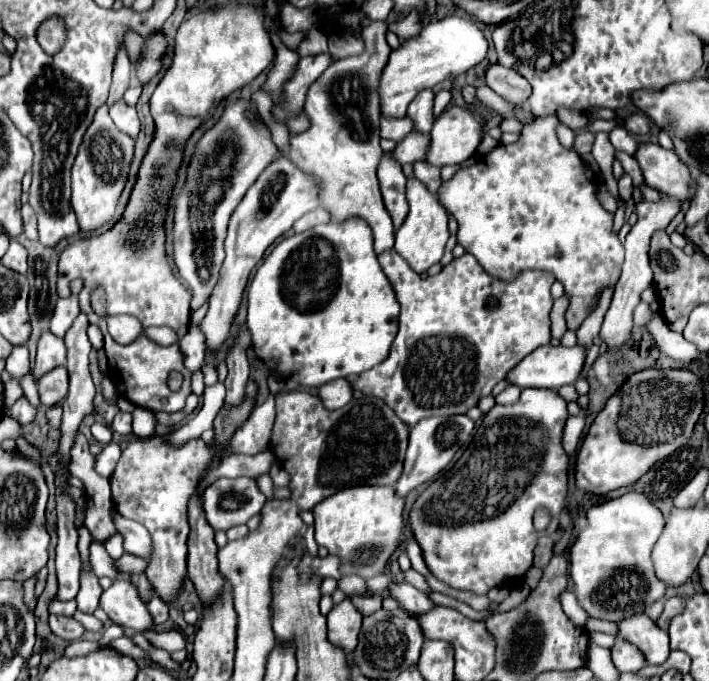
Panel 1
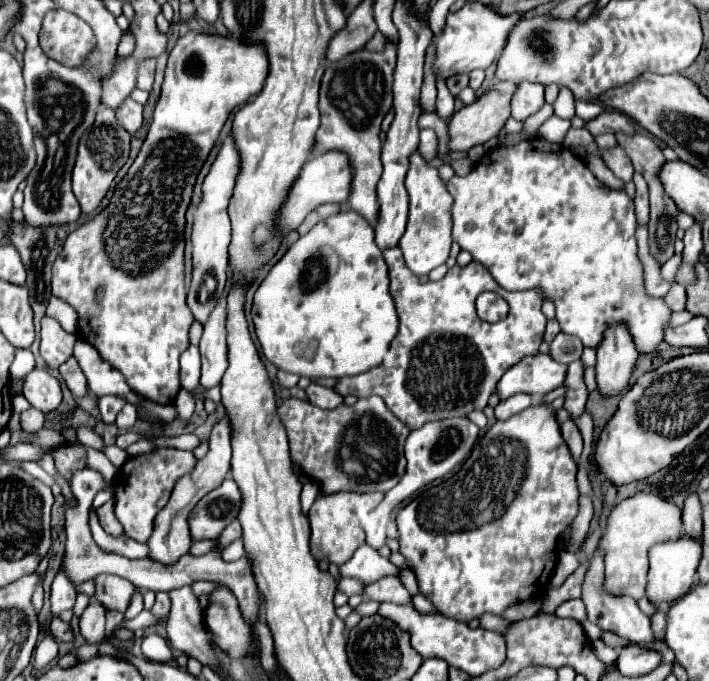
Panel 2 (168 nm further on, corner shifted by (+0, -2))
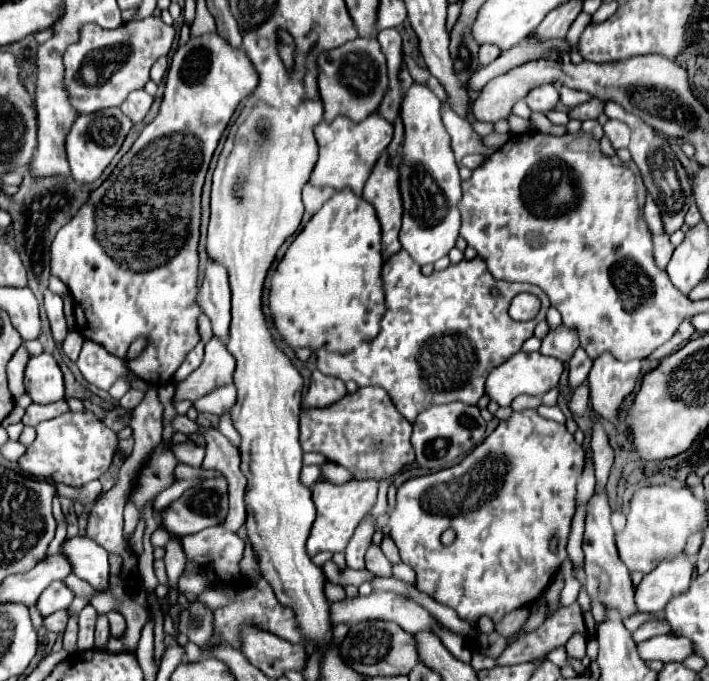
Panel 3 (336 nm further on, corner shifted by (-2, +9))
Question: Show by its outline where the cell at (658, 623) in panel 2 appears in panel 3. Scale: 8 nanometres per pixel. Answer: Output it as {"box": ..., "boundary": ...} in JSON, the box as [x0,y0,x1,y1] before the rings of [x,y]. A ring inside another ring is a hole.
{"box":[633,619,669,645],"boundary":[[[651,619],[647,623],[643,623],[635,633],[633,633],[633,641],[639,645],[651,637],[657,637],[657,635],[665,635],[669,633],[669,625],[667,621],[659,621],[659,619]]]}

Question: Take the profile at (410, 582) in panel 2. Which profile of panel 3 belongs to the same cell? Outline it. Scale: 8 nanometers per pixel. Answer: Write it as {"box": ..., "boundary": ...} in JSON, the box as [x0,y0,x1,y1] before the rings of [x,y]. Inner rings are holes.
{"box":[381,537,401,563],"boundary":[[[383,537],[383,541],[381,541],[381,549],[383,549],[385,557],[387,557],[391,563],[399,563],[399,561],[401,561],[401,559],[399,559],[399,553],[397,553],[397,547],[395,547],[395,543],[393,543],[393,539]]]}

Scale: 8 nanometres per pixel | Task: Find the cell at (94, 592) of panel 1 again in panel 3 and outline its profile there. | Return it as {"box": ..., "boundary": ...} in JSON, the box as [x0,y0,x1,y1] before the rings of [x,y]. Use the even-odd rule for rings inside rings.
{"box":[95,615,111,649],"boundary":[[[99,615],[97,627],[95,627],[95,649],[105,649],[109,637],[111,637],[111,633],[109,633],[109,621],[107,621],[105,615]]]}

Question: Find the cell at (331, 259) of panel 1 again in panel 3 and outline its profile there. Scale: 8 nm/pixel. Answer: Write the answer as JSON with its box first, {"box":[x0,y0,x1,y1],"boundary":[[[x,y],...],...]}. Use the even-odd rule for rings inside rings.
{"box":[269,189,385,353],"boundary":[[[351,189],[337,191],[289,245],[271,279],[269,307],[281,339],[293,349],[309,347],[313,351],[327,349],[335,353],[349,353],[363,341],[369,343],[379,333],[379,321],[385,313],[381,267],[381,225],[377,223],[375,209]]]}

